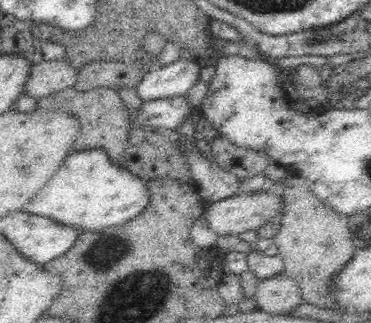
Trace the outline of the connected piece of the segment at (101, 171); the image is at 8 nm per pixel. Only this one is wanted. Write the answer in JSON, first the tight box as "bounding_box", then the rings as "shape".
{"bounding_box":[23,149,150,231],"shape":[[[104,149],[71,151],[51,181],[29,201],[23,211],[48,217],[57,225],[83,231],[103,231],[135,217],[150,198],[143,178],[130,174],[119,163],[111,163]]]}

